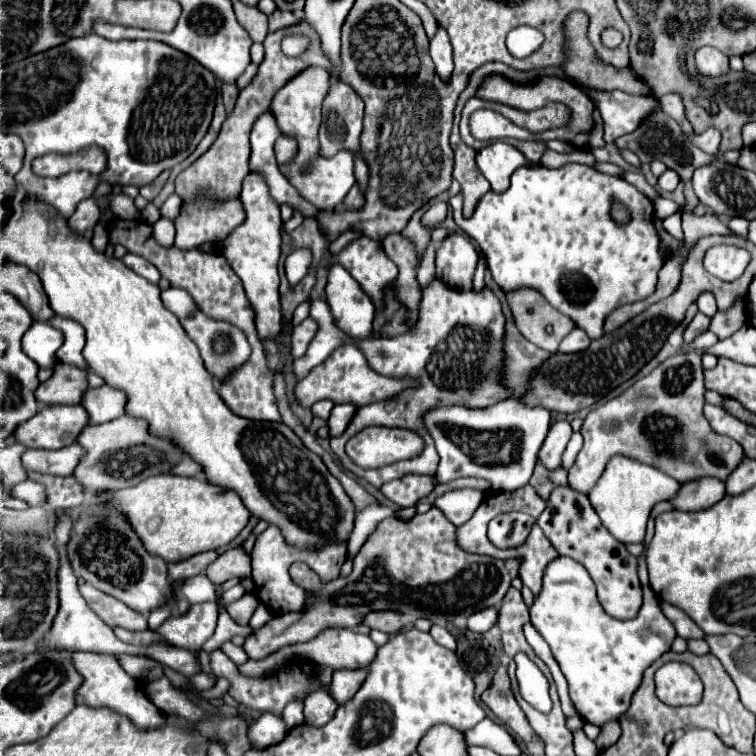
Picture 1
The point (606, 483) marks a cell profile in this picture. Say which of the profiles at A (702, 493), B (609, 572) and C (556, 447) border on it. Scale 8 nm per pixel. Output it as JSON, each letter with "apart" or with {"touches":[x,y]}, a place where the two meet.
{"A":{"touches":[676,491]},"B":{"touches":[602,522]},"C":"apart"}

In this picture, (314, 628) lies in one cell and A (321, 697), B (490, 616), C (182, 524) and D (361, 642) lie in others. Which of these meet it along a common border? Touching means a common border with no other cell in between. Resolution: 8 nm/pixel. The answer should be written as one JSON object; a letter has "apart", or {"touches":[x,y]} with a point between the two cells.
{"A":"apart","B":{"touches":[482,608]},"C":"apart","D":{"touches":[301,641]}}

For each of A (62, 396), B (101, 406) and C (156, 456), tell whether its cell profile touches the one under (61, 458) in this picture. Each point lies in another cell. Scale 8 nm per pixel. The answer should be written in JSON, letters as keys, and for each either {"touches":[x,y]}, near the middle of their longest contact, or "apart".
{"A":"apart","B":"apart","C":{"touches":[80,456]}}

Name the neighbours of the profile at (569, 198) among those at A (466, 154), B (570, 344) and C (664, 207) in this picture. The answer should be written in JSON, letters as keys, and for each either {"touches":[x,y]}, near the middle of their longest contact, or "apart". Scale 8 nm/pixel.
{"A":{"touches":[475,207]},"B":{"touches":[584,332]},"C":{"touches":[653,210]}}

